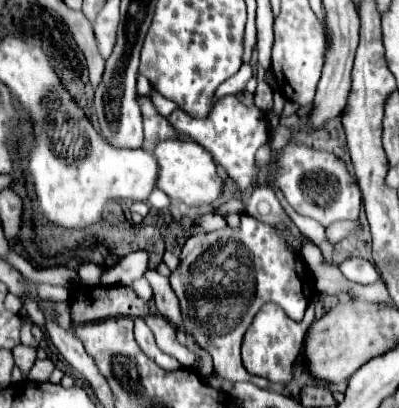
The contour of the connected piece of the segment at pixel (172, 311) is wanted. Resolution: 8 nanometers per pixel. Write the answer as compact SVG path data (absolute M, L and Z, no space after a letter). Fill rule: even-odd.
M147 269L145 279L153 287L153 301L157 307L157 313L163 315L167 321L171 321L175 327L181 327L181 311L179 311L179 301L175 293L169 287L169 279L159 275L155 269Z

